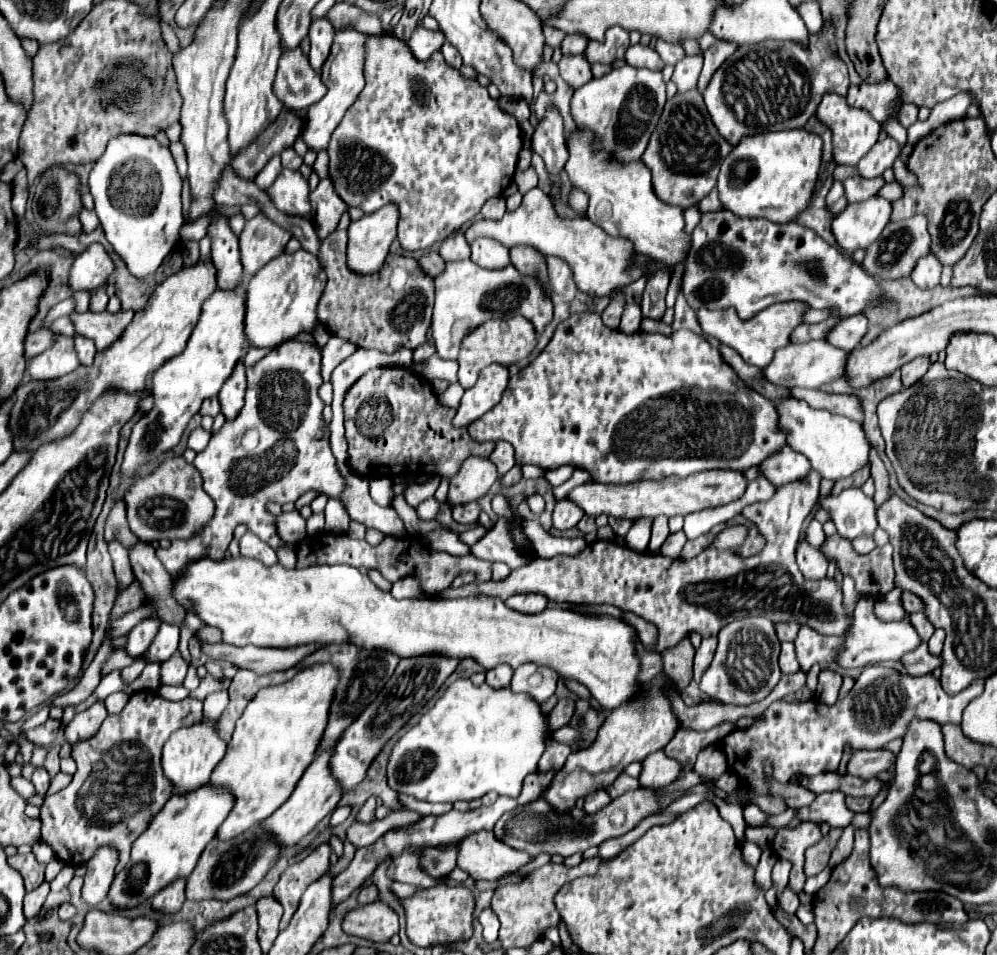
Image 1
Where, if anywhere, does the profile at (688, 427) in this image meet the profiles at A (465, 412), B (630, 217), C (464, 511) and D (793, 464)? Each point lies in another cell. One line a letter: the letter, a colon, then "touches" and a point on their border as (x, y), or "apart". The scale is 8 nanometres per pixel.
A: touches (494, 405)
B: apart
C: apart
D: touches (772, 455)

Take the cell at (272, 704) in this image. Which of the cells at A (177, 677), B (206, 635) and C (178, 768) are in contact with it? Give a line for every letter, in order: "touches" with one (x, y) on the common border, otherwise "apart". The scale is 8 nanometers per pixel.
A: apart
B: apart
C: touches (219, 762)

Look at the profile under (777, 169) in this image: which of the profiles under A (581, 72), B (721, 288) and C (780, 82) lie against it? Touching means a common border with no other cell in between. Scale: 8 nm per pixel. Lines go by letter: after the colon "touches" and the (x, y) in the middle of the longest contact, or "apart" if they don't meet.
A: apart
B: touches (757, 217)
C: touches (767, 131)

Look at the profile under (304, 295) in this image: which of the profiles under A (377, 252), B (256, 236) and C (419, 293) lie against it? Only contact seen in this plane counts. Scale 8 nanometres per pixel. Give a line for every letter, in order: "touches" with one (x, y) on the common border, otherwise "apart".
A: apart
B: touches (264, 265)
C: touches (324, 287)

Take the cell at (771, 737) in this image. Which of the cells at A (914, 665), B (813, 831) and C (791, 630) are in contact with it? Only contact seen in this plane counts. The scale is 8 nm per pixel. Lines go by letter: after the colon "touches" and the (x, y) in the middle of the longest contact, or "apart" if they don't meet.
A: touches (918, 676)
B: apart
C: apart

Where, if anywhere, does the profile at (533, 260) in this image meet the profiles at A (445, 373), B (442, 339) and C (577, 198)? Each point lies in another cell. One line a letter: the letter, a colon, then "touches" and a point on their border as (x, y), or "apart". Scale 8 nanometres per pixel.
A: apart
B: touches (531, 274)
C: apart

